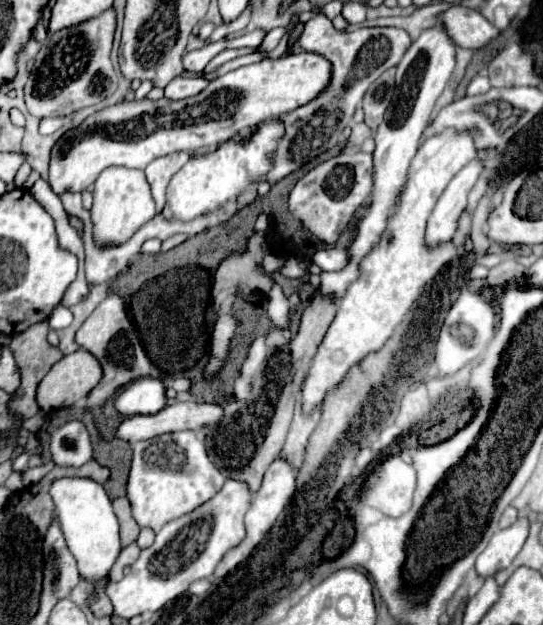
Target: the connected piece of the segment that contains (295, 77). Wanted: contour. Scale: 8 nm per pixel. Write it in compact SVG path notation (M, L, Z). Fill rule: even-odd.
M291 53L277 59L263 59L253 65L239 67L235 71L229 71L227 75L211 81L199 95L181 99L181 101L129 101L119 103L113 107L107 107L89 119L83 121L77 129L71 129L67 135L63 135L57 145L51 151L51 167L49 167L49 187L55 195L63 195L67 191L83 193L87 187L95 183L99 173L111 165L123 165L123 167L137 167L145 169L153 159L171 155L177 151L193 153L203 147L215 145L219 141L227 141L229 137L237 135L239 131L257 125L259 121L277 117L281 113L287 113L291 109L297 109L299 105L305 105L315 97L315 93L321 93L331 77L331 63L325 57L319 57L317 53Z

